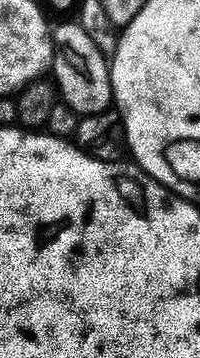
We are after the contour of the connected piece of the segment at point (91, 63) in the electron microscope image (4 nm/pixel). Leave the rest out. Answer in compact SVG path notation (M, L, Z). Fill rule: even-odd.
M78 21L60 23L51 28L52 61L50 75L56 84L59 98L78 116L97 115L113 106L112 72L109 60L90 41L90 33Z

